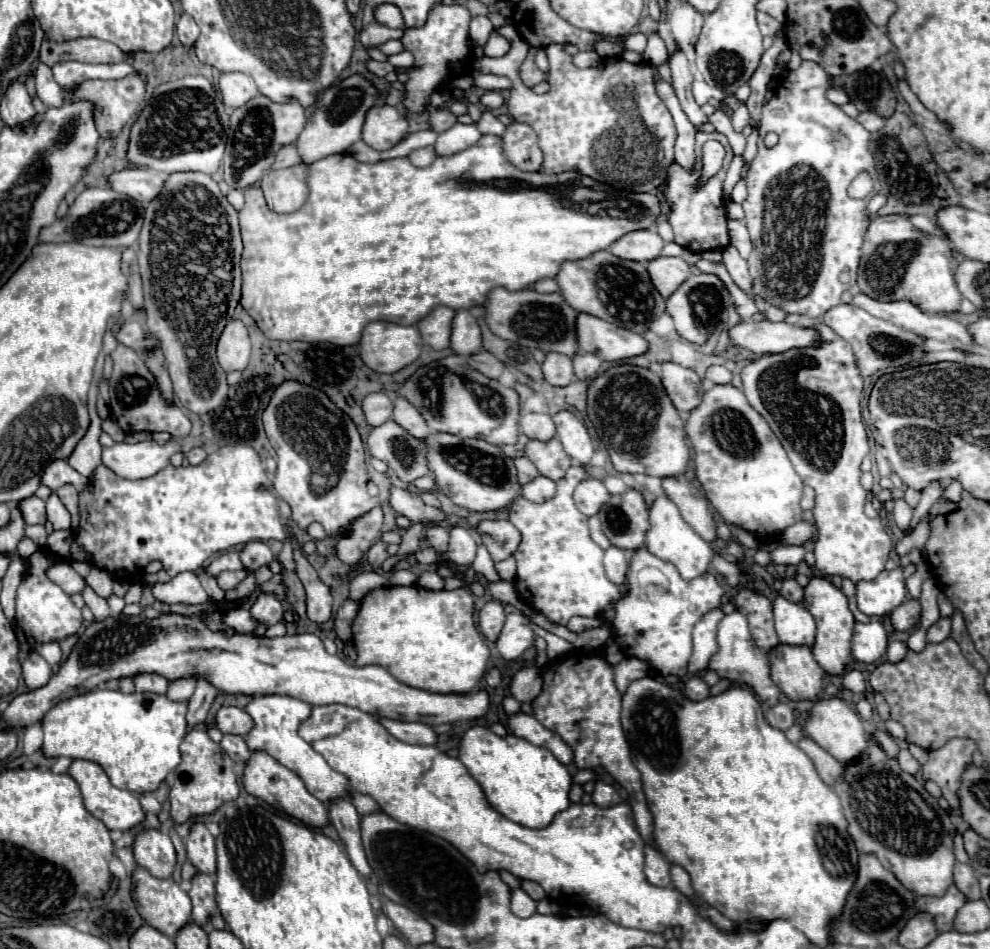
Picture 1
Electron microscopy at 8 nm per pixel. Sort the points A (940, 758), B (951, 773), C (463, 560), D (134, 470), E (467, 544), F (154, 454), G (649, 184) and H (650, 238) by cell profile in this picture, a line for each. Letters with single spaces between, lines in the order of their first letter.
A B
C E
D F
G
H

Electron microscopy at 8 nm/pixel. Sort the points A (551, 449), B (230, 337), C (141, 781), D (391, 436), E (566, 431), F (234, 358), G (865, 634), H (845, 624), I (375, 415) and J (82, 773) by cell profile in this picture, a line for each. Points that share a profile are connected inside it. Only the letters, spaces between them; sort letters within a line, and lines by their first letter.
A
B F
C
D
E
G
H
I
J

